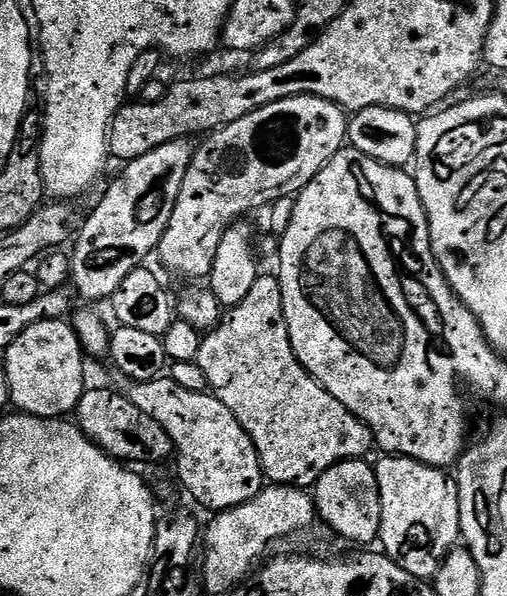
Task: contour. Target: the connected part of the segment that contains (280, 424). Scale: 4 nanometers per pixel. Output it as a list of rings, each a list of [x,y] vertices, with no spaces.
[[[259,275],[248,290],[248,298],[233,305],[220,323],[202,336],[197,364],[204,374],[209,391],[218,397],[250,435],[262,463],[262,475],[275,484],[301,485],[301,480],[317,478],[340,460],[365,457],[372,448],[370,429],[353,416],[328,390],[324,390],[304,370],[288,338],[288,326],[282,317],[282,291],[277,275]]]

